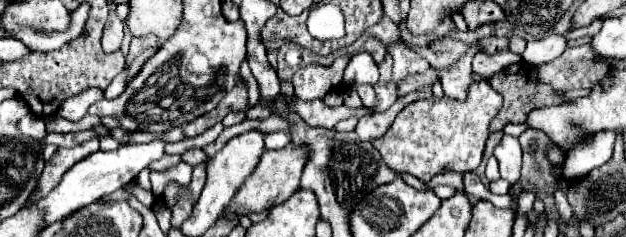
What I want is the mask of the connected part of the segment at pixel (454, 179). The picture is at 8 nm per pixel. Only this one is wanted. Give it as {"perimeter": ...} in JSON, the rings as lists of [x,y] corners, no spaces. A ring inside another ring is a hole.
{"perimeter":[[[454,171],[445,174],[439,174],[439,179],[432,179],[427,183],[428,190],[433,191],[433,189],[438,185],[451,185],[460,191],[464,191],[462,179],[463,174]]]}

